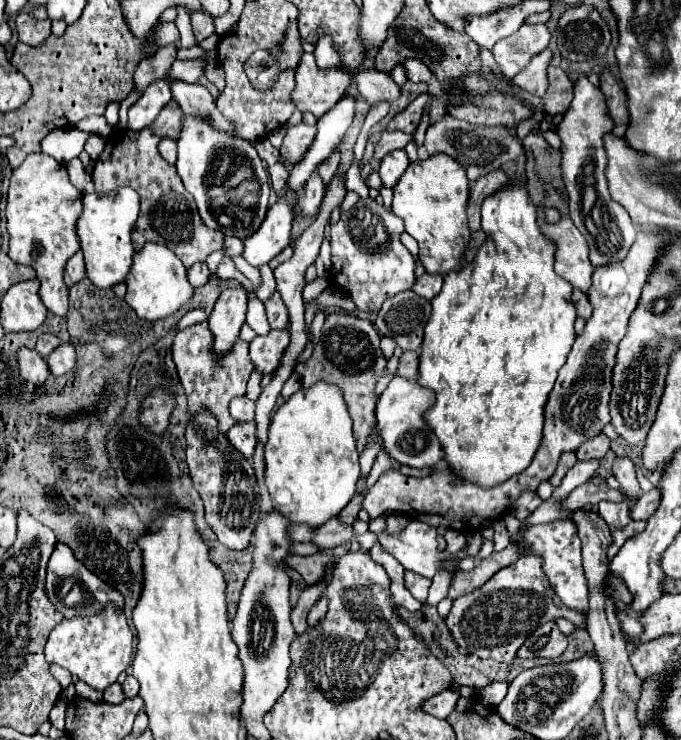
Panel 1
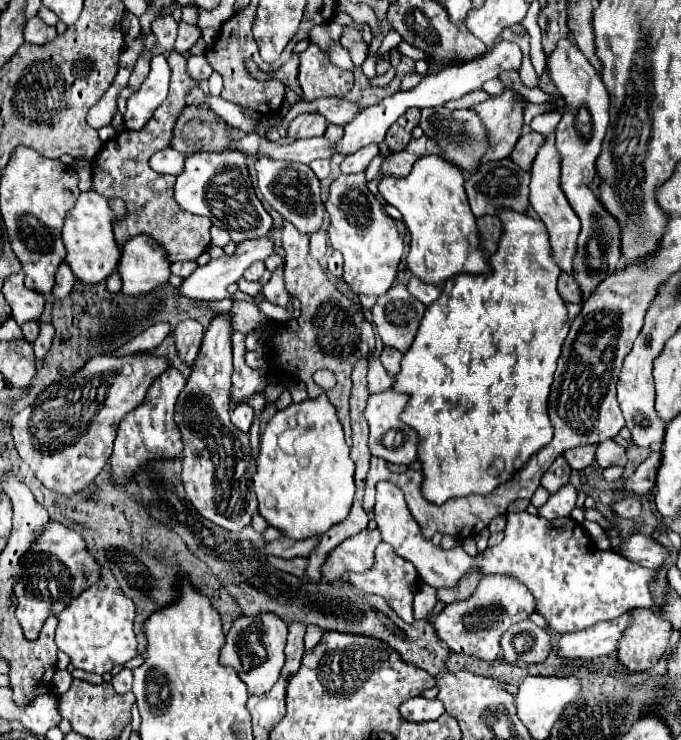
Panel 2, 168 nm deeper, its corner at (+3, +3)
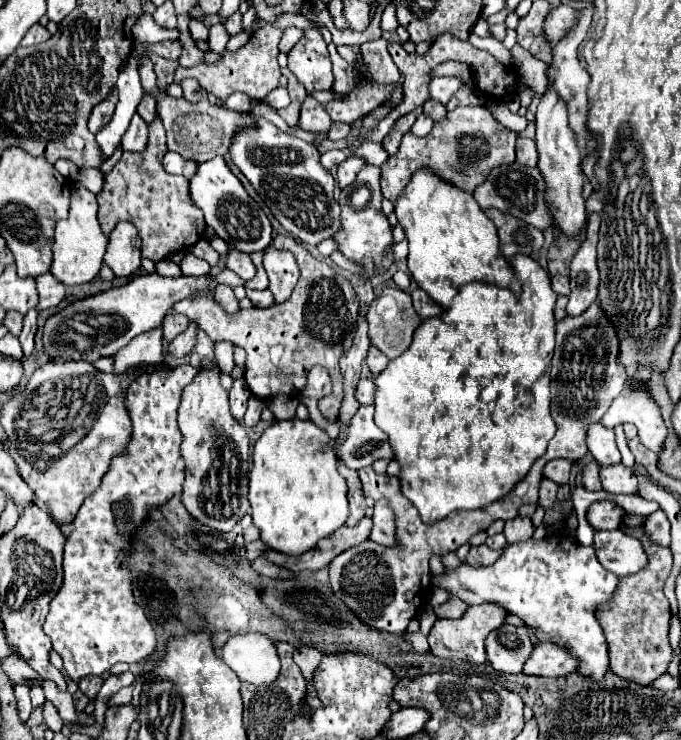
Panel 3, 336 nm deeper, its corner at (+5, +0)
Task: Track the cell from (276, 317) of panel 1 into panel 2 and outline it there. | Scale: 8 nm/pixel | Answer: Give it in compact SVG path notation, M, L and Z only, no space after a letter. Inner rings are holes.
M279 265L279 267L273 271L269 283L263 287L263 295L265 295L271 303L277 303L277 305L281 305L281 307L285 307L285 305L289 303L289 293L285 291L285 281L283 281L283 265Z

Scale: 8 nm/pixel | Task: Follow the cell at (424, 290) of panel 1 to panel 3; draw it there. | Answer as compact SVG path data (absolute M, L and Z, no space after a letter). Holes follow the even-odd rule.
M415 288L411 292L411 296L413 296L413 306L415 306L415 310L417 310L417 314L421 318L431 318L431 316L439 316L441 314L443 308L435 300L431 300L421 288Z

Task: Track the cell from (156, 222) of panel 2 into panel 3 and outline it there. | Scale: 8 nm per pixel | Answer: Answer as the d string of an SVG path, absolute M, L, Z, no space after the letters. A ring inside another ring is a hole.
M155 116L149 124L147 150L139 154L125 150L113 170L105 174L103 190L97 194L99 224L103 234L109 236L119 222L131 222L143 240L143 256L153 262L161 262L177 252L187 252L205 234L203 212L193 208L189 200L189 180L183 176L171 176L161 166L165 152L165 130L161 118Z

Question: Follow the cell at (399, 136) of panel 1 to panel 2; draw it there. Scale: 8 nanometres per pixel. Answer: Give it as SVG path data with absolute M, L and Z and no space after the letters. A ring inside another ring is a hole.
M369 145L369 147L363 147L361 151L357 153L351 153L343 159L341 163L341 173L345 175L351 175L351 173L359 173L359 171L365 171L367 165L371 163L371 159L379 153L379 145Z

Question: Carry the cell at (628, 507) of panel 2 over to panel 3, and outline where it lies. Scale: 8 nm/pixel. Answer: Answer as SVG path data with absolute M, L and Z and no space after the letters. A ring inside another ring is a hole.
M611 500L595 502L587 510L587 520L595 530L615 530L621 526L625 510Z

